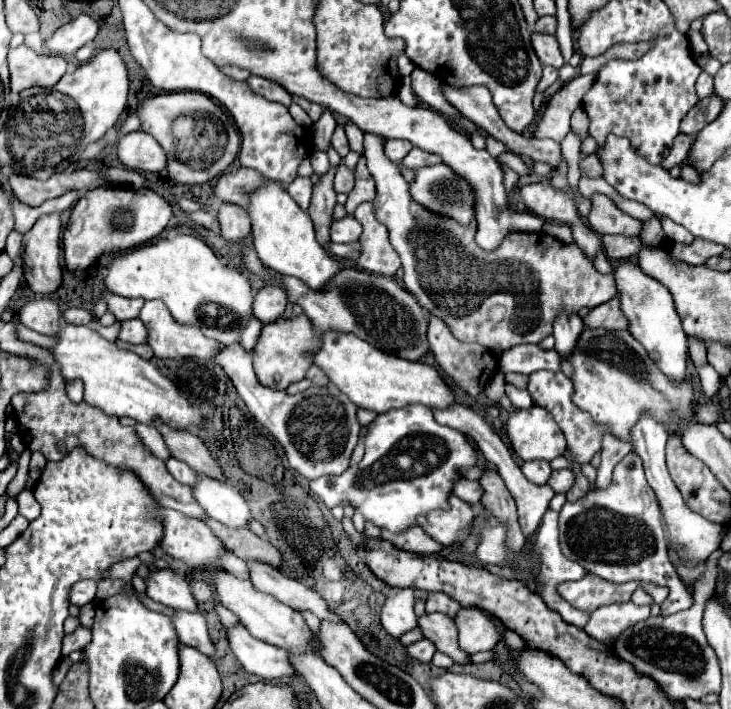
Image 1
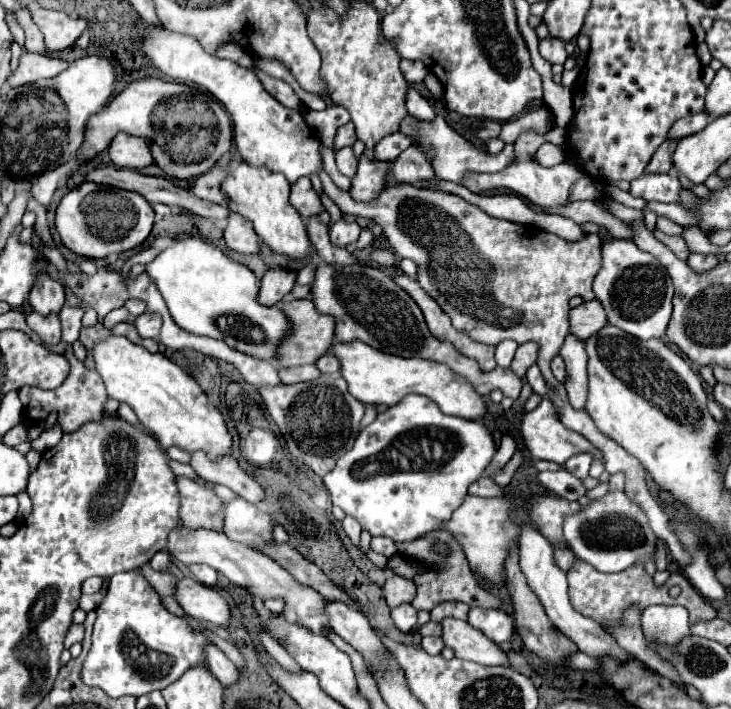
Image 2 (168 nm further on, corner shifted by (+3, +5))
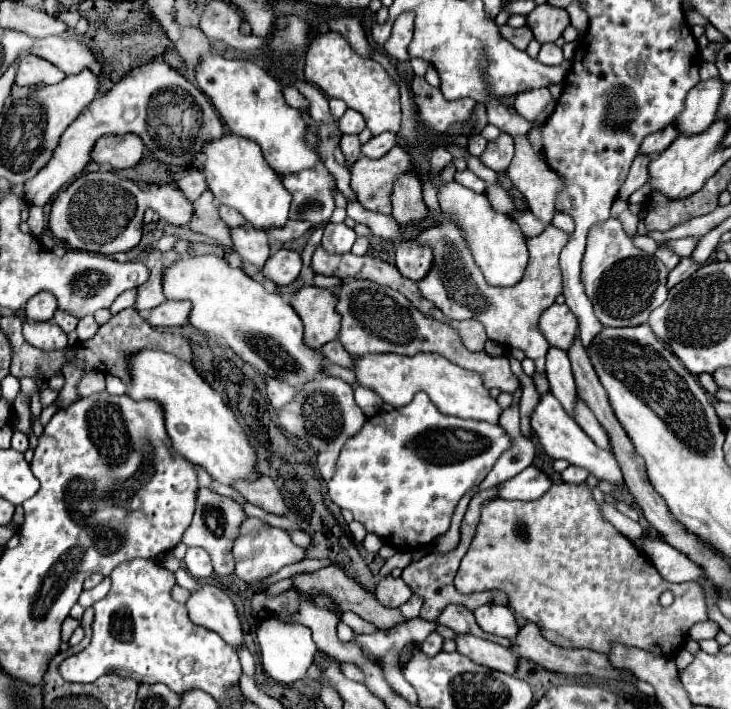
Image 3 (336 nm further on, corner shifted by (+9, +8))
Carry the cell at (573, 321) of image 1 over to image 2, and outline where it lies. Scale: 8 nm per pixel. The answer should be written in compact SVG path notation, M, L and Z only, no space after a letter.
M572 335L566 337L560 355L566 361L566 391L574 409L584 409L588 399L588 355L582 341L576 341Z

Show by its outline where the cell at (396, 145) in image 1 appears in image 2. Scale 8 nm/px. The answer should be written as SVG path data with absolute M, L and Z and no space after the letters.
M392 133L378 141L374 147L374 157L378 161L394 161L406 147L410 147L410 139L404 133Z

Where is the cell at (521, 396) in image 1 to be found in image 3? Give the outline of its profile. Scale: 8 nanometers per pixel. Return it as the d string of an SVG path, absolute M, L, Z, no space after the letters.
M346 278L340 286L334 288L334 296L338 298L336 312L342 316L342 328L338 332L338 340L342 342L344 350L350 352L350 356L354 358L368 352L394 352L404 356L434 352L444 356L452 364L478 372L488 390L498 388L500 392L512 394L520 386L518 378L510 372L510 362L506 356L492 358L486 352L466 350L458 334L448 324L422 316L422 312L414 308L412 302L408 302L398 290L380 286L370 280Z

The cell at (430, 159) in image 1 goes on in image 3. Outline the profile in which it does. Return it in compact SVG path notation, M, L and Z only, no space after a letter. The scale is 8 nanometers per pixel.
M414 172L400 174L394 182L392 192L392 216L400 224L420 222L428 216L426 204L422 200L422 182Z

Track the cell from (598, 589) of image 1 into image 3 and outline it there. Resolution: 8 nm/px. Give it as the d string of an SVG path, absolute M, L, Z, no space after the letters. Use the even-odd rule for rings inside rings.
M564 482L554 484L538 500L522 502L496 498L484 502L476 534L466 556L462 558L454 584L464 594L502 590L508 594L514 612L524 620L538 624L552 644L564 648L590 648L604 654L610 650L612 642L620 642L650 650L658 656L674 658L682 650L690 626L708 620L700 584L666 582L650 564L646 554L642 554L612 524L602 520L598 504L588 488ZM666 590L674 594L674 602L668 608L662 608L658 598Z

